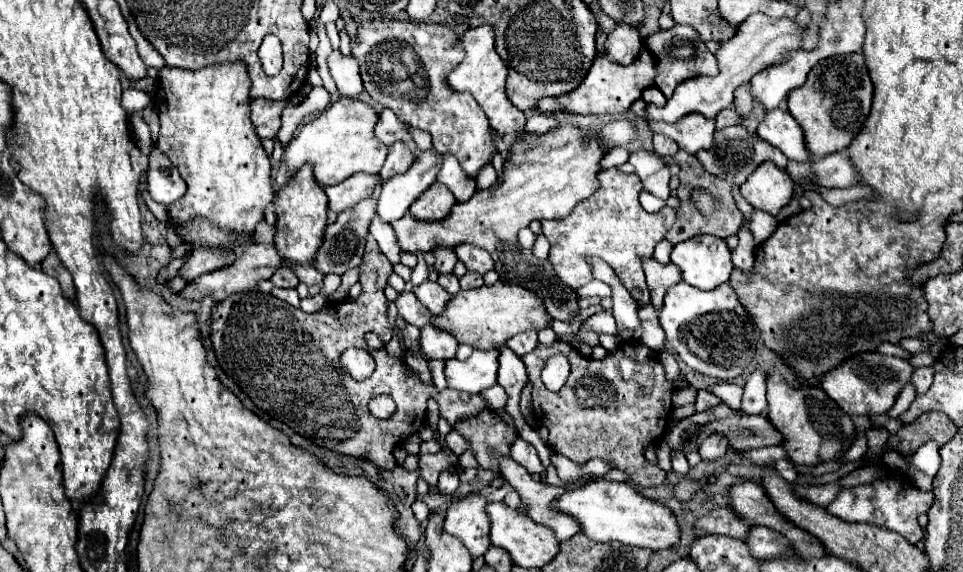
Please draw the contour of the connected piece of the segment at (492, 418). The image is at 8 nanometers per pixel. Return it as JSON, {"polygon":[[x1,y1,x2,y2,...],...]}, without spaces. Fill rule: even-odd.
{"polygon":[[484,408,472,418,462,418,454,424,454,430,462,434,466,440,472,442,474,456,482,468,488,470,498,470,496,458,492,456,490,460,490,450,496,448,496,452,508,456,510,454,510,444,516,440,518,432,512,426,506,426,498,414,490,408]]}

